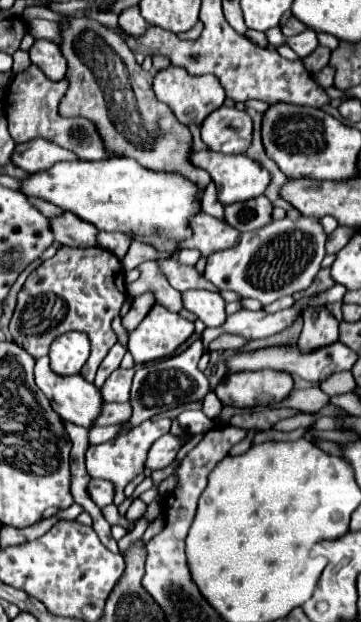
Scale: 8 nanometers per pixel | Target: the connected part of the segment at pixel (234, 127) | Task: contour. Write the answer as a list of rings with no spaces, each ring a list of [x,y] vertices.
[[[223,105],[203,121],[201,139],[211,151],[245,153],[253,139],[253,119],[247,111]]]

